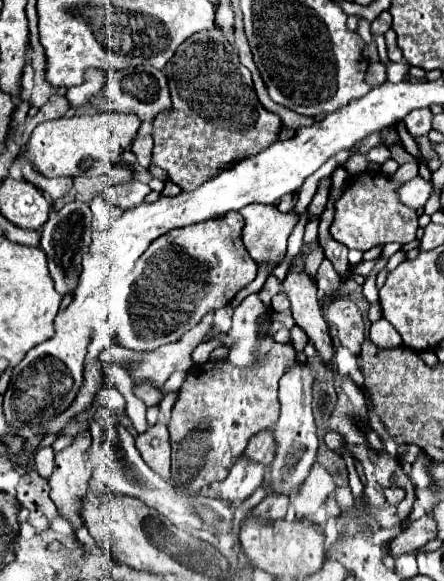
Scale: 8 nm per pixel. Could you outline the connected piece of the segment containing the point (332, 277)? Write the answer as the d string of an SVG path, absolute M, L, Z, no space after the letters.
M324 259L324 263L320 265L320 269L316 273L316 283L318 283L318 289L320 289L322 295L328 295L342 285L340 275L334 271L334 267L328 259Z

